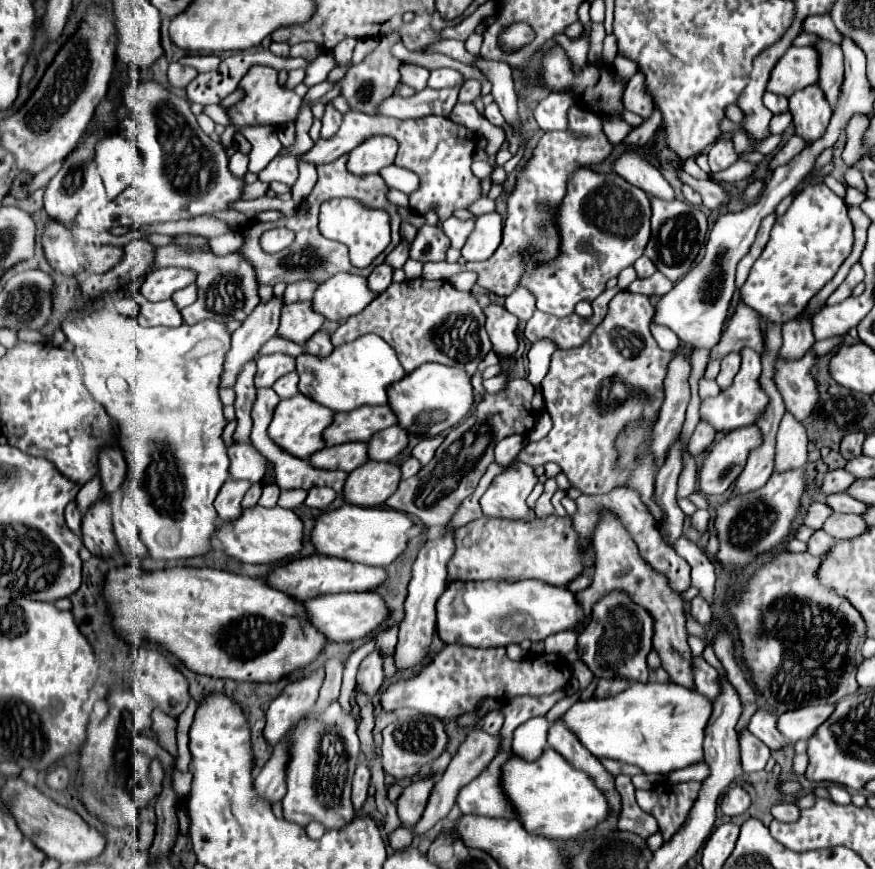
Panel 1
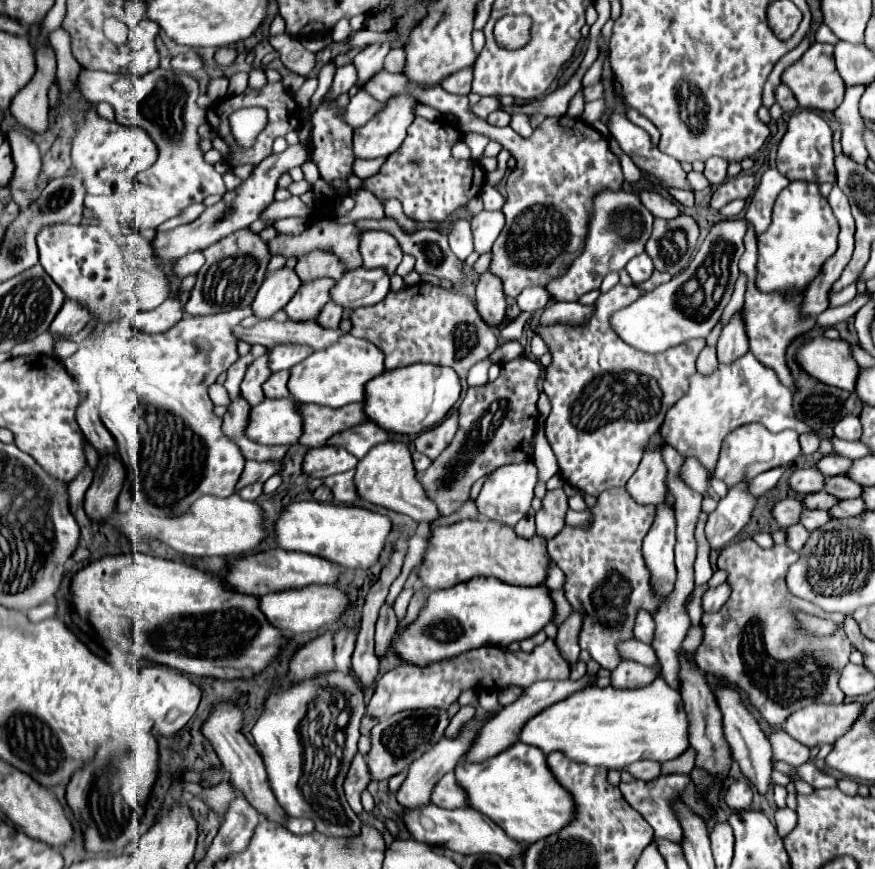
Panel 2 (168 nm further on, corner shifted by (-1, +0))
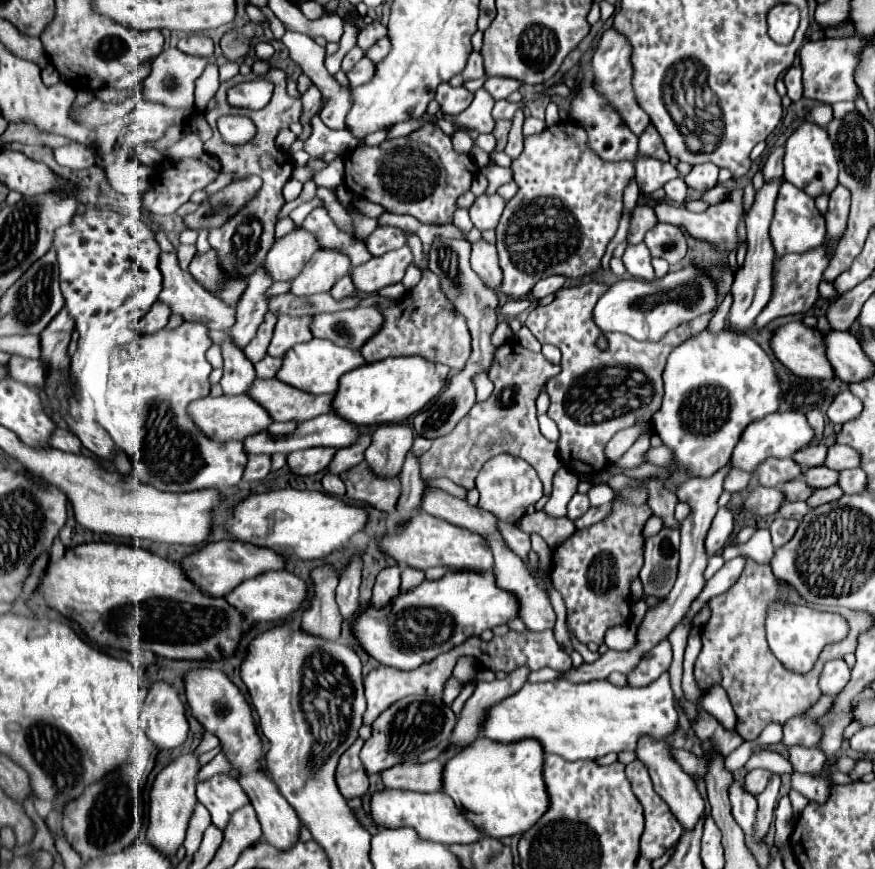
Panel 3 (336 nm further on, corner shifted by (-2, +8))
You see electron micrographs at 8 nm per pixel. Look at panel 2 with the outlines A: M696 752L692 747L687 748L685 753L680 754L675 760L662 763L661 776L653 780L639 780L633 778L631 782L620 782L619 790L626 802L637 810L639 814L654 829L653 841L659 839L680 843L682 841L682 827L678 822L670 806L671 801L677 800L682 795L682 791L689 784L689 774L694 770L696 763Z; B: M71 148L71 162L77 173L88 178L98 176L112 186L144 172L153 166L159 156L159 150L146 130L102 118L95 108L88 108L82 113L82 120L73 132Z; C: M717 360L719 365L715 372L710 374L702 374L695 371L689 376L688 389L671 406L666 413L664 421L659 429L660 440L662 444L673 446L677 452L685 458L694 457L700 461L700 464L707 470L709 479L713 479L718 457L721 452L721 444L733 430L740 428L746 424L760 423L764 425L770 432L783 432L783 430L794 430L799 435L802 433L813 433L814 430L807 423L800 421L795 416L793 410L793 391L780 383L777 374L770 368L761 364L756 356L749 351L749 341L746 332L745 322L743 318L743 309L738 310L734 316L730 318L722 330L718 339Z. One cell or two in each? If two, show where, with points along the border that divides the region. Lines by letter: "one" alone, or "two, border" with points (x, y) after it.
A: two, border (661, 775), (676, 772), (688, 776)
B: one
C: two, border (749, 351), (746, 351), (730, 363), (719, 363)

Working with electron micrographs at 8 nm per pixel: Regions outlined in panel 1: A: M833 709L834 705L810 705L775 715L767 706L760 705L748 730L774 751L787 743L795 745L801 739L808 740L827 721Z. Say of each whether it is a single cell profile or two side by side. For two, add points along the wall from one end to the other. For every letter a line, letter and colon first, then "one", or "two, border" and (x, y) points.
A: two, border (778, 715), (776, 728), (788, 742)

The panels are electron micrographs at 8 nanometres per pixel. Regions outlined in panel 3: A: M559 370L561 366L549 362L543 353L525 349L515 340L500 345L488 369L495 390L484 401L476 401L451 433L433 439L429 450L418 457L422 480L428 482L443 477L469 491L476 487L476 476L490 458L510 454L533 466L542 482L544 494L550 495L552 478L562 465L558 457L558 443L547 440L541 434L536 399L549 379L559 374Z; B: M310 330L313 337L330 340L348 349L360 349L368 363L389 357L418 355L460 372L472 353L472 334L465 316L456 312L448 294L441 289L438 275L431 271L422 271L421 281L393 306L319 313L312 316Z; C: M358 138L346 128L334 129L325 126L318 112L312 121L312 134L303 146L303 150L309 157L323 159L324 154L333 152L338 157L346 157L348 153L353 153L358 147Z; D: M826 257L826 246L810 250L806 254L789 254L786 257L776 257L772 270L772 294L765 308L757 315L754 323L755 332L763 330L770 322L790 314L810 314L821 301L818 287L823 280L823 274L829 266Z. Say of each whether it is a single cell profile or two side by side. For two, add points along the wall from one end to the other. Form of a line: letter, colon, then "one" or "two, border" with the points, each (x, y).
A: one
B: two, border (376, 307), (382, 316), (382, 321), (360, 348)
C: one
D: one

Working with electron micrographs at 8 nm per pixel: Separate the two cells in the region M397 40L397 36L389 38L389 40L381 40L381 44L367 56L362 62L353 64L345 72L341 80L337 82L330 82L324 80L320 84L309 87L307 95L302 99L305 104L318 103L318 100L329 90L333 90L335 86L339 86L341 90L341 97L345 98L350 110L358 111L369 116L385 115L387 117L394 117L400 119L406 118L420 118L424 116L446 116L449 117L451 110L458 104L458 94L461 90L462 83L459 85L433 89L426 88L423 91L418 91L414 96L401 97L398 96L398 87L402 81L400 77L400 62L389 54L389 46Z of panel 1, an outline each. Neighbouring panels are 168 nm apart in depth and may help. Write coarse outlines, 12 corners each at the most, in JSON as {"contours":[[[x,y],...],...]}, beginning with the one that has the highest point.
{"contours":[[[397,36],[353,64],[337,82],[309,87],[309,106],[339,86],[350,110],[377,116],[402,83],[389,54]],[[462,83],[380,103],[378,115],[449,117]]]}

